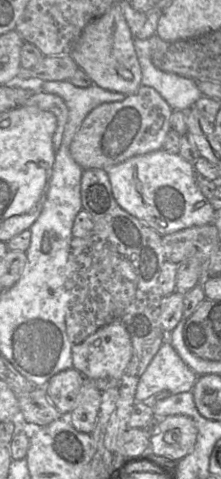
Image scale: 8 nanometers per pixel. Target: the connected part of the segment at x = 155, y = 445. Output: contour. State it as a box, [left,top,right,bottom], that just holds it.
[150,415,197,462]

